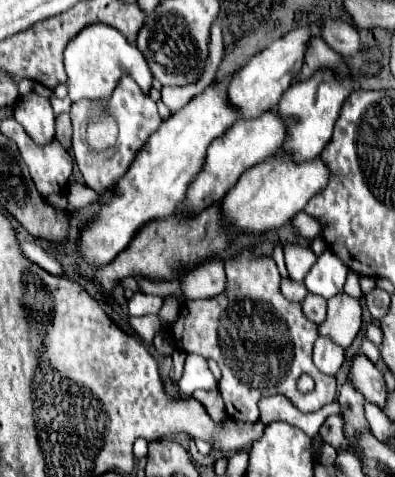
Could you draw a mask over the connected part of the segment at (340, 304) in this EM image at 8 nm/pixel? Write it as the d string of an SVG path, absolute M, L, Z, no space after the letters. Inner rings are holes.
M339 294L329 300L327 318L321 322L319 336L329 337L341 348L346 349L361 330L361 302Z

